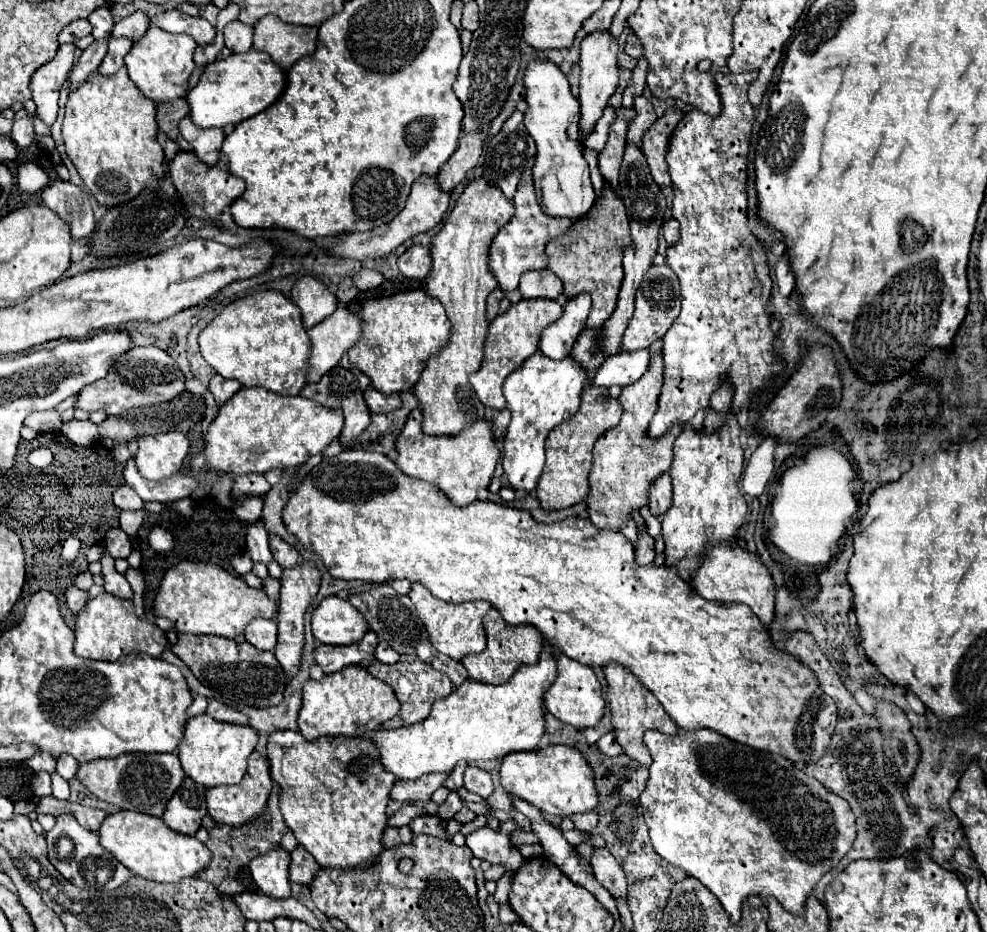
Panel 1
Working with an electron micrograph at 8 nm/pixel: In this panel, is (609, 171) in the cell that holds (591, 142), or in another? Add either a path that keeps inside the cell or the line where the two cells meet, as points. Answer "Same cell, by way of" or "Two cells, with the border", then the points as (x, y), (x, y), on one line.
Two cells, with the border (598, 153), (601, 153), (603, 151), (603, 148), (605, 147), (605, 144), (608, 140), (608, 131), (611, 129), (611, 124), (615, 121), (614, 107)

